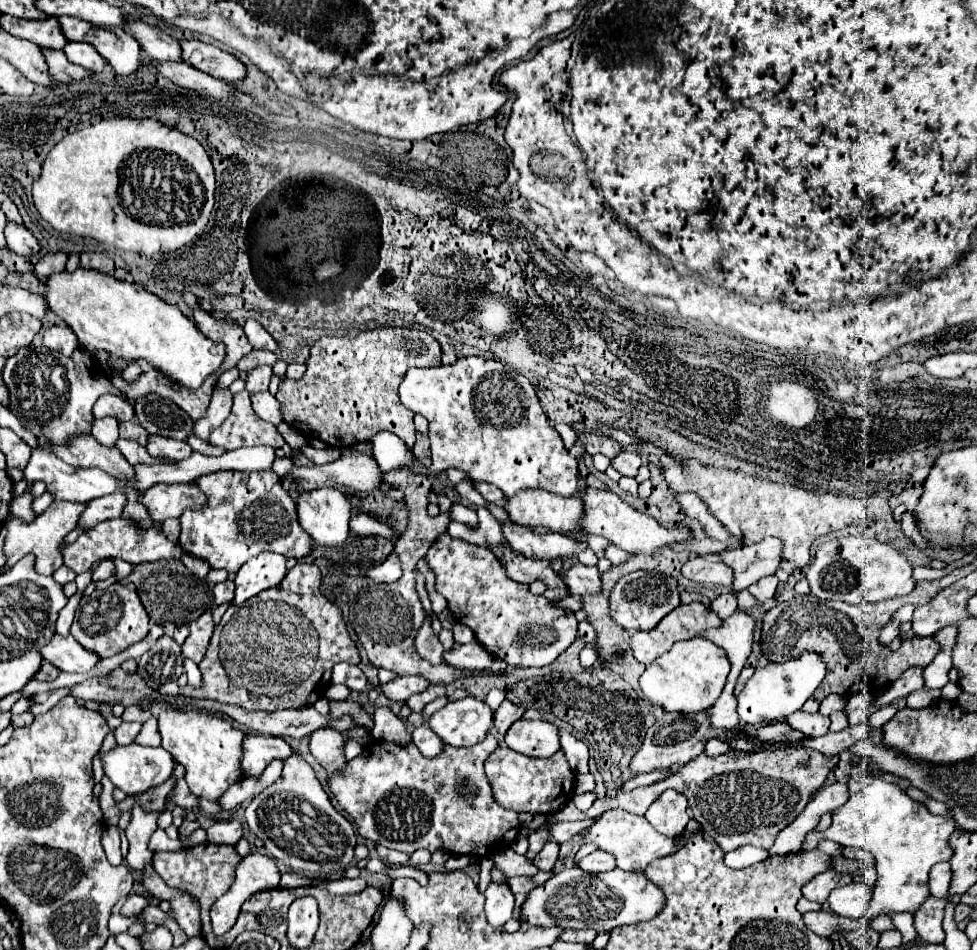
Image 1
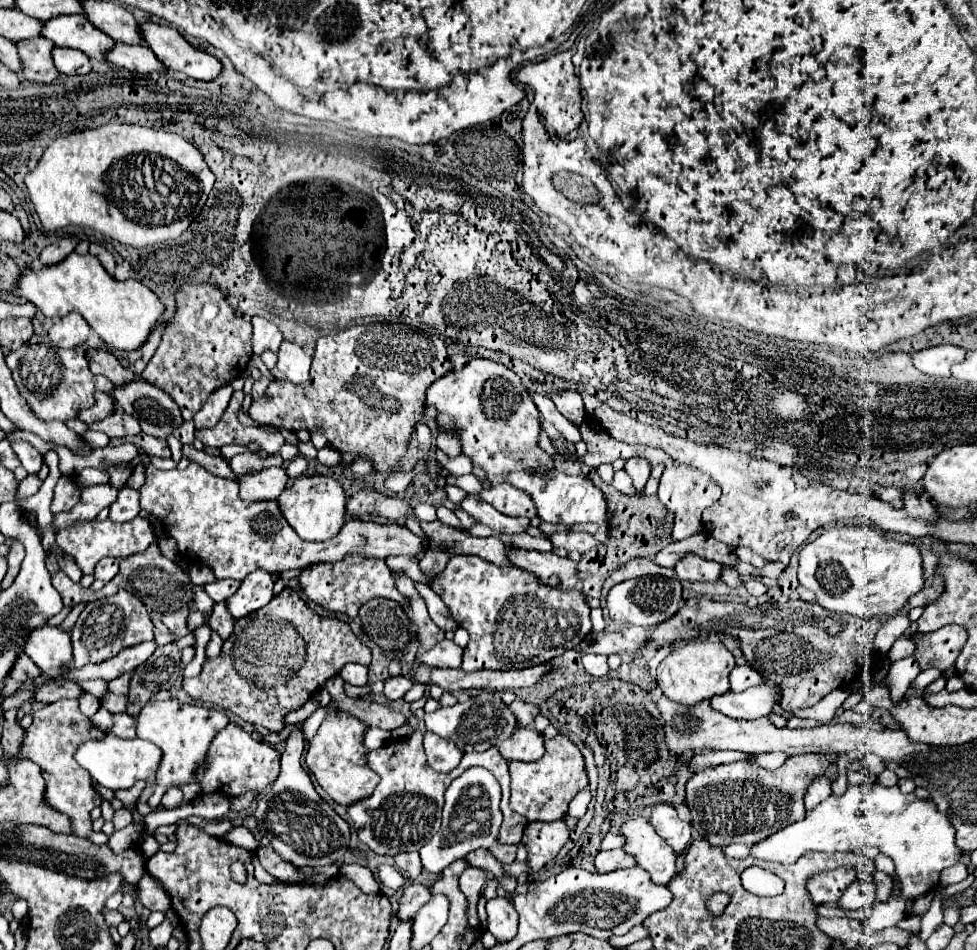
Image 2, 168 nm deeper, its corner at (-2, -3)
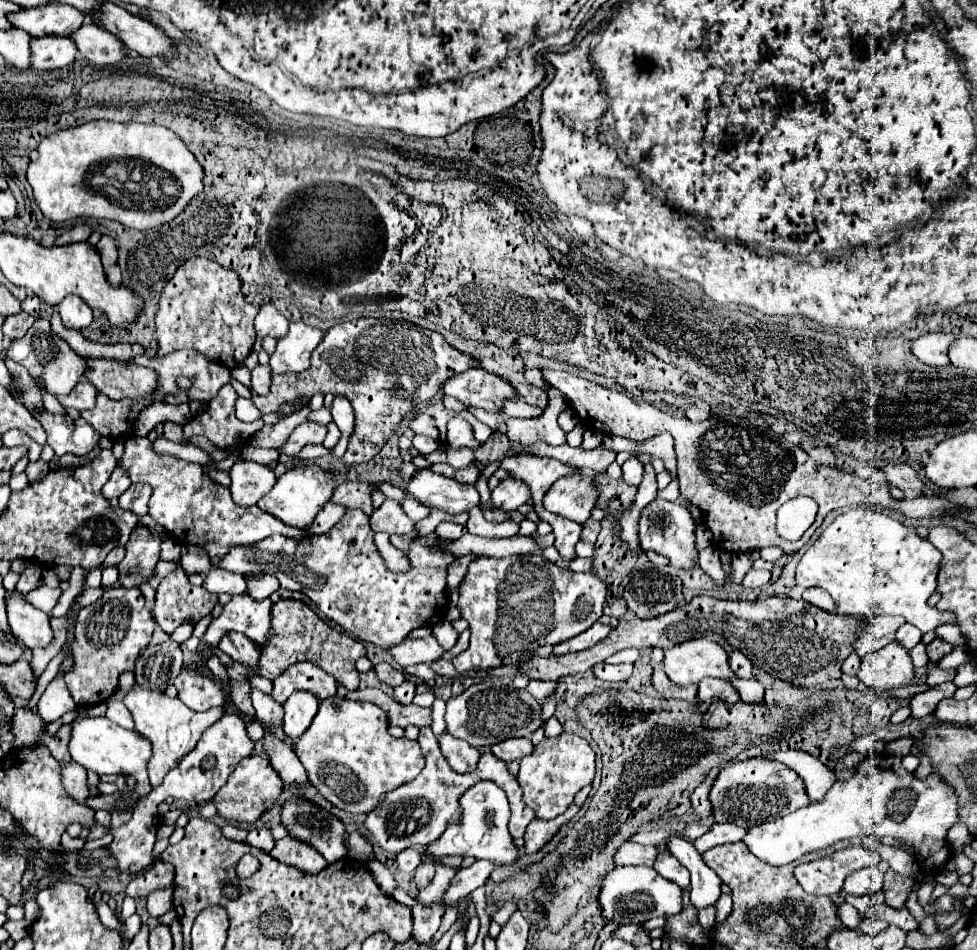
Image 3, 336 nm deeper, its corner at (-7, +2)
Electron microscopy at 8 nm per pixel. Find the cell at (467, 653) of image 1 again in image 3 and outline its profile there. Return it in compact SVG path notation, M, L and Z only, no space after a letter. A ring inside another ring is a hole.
M430 634L426 638L420 640L404 640L402 644L390 648L390 654L396 658L396 662L406 668L406 666L414 666L414 664L432 664L436 660L440 660L442 656L448 654L448 650L442 650L442 646L438 646L438 640Z

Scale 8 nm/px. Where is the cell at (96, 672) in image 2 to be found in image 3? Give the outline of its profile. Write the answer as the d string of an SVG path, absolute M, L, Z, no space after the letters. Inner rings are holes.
M184 622L184 624L174 632L174 634L170 634L170 640L178 642L178 644L184 644L184 642L192 636L192 628L194 628L192 622Z

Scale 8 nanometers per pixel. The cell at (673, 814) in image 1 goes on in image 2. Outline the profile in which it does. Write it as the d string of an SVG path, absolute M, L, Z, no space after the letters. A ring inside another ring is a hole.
M655 805L651 813L651 825L655 827L657 835L673 847L677 855L681 855L691 841L691 825L681 821L675 807L671 805Z

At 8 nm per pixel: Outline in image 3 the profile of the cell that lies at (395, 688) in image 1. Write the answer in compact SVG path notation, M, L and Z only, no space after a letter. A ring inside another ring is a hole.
M386 662L376 664L376 666L374 666L374 670L376 670L378 678L380 678L384 684L390 684L390 686L400 686L400 684L406 680L406 674L404 674L404 672L400 672L400 670L392 668L392 666L390 666L390 664L386 664Z

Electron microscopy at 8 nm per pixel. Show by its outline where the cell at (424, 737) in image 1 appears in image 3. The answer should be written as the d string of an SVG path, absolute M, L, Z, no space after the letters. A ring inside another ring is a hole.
M448 732L440 734L438 742L440 742L442 756L446 758L446 762L450 764L452 770L470 772L470 770L476 768L476 762L480 758L480 750L478 748L474 748L468 742L462 742L458 738L452 738Z

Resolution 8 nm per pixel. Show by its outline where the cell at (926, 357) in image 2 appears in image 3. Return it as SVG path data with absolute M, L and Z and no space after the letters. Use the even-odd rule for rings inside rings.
M926 334L912 342L912 354L928 366L948 366L950 358L948 358L946 350L950 350L950 342L954 342L954 334Z

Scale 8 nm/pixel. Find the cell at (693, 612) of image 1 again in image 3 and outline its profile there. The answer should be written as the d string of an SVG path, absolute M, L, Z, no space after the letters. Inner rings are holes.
M594 622L594 626L590 626L590 630L562 642L562 644L556 644L552 648L552 654L570 654L570 652L580 652L580 650L586 650L598 642L602 642L602 638L608 638L610 636L610 630L614 630L614 626L606 626L602 622Z

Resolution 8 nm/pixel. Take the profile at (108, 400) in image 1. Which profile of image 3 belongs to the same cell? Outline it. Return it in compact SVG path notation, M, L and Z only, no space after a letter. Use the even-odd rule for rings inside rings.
M82 380L82 382L78 382L78 386L74 388L72 394L62 396L62 398L58 398L58 400L60 400L66 408L74 408L74 410L82 412L82 410L94 408L96 396L98 396L98 388L96 388L94 384L90 384L88 380Z

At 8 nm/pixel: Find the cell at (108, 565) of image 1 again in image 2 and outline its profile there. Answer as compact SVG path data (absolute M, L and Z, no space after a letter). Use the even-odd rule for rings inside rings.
M105 557L97 563L95 567L95 579L101 579L101 581L111 581L115 575L117 575L117 569L119 569L119 561L117 557Z

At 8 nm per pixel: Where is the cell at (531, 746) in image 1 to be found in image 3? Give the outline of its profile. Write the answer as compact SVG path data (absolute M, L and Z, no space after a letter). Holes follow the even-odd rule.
M510 738L506 742L498 742L490 748L490 752L494 756L498 756L504 762L512 762L512 760L520 760L526 754L534 752L534 744L528 738Z

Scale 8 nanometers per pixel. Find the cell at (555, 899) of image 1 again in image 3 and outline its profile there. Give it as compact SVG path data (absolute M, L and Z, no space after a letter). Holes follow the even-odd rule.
M616 866L602 878L598 904L602 906L602 914L608 922L616 922L618 926L626 924L642 924L654 916L670 916L682 910L682 890L678 884L662 878L654 868L648 866Z

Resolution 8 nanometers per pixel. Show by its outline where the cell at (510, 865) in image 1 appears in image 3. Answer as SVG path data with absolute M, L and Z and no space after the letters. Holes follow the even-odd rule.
M507 901L504 905L499 909L498 912L494 914L492 920L497 922L500 926L504 926L506 922L509 920L510 916L517 910L517 905L513 901Z

